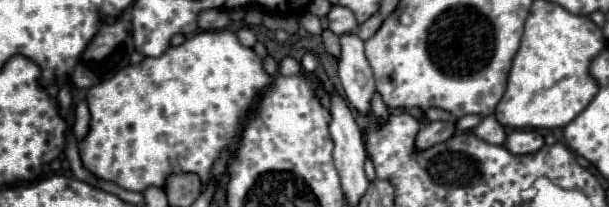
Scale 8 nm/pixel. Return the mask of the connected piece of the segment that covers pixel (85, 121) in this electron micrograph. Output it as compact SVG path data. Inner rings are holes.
M80 102L76 106L76 120L74 120L74 136L76 136L76 140L82 140L88 134L88 126L90 126L90 110L88 110L86 102Z

